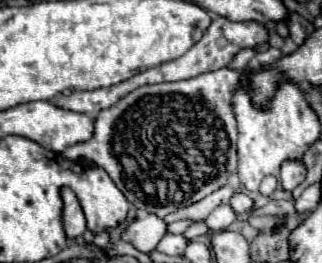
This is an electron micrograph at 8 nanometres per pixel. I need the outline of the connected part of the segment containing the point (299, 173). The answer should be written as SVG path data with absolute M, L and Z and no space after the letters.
M284 162L280 172L280 182L290 182L290 190L300 186L306 178L306 168L302 162Z

